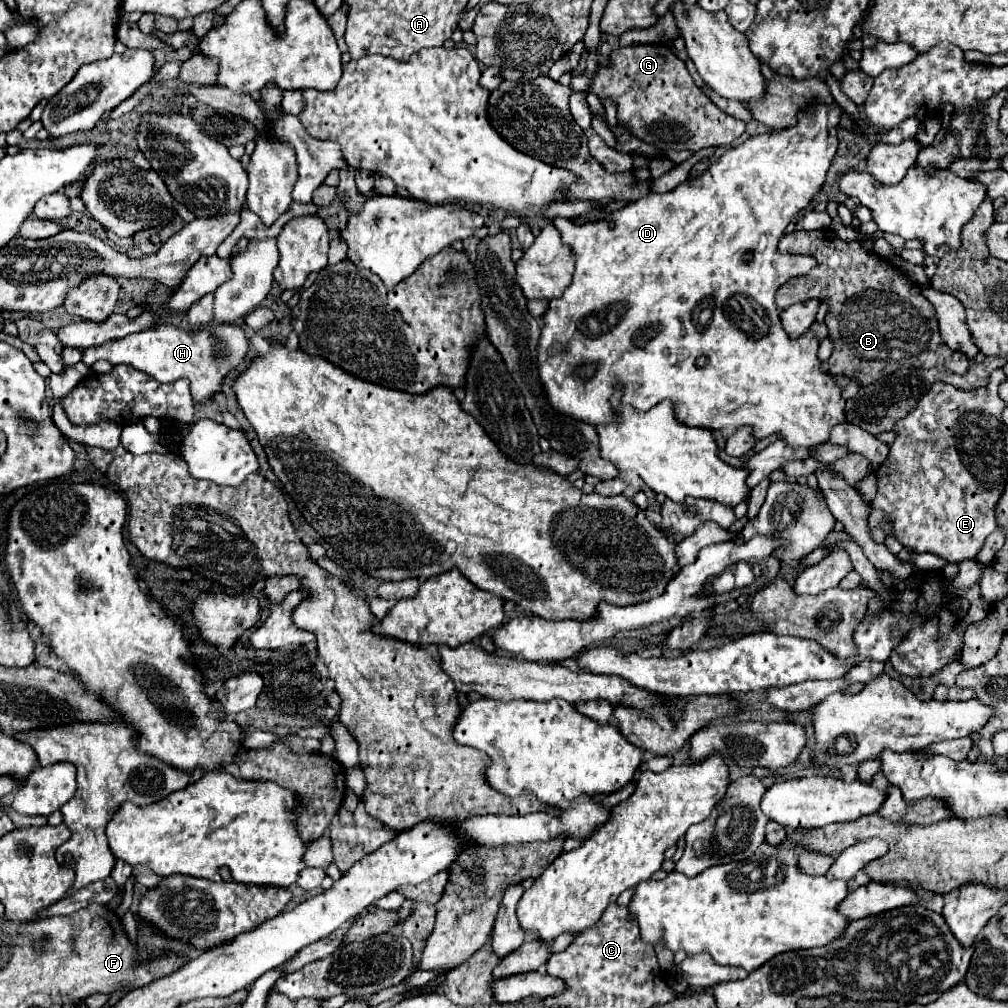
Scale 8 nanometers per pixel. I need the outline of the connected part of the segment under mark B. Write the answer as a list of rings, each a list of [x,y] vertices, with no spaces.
[[[791,231],[779,241],[779,253],[795,253],[815,257],[817,265],[801,277],[789,279],[777,291],[777,307],[787,309],[793,303],[807,299],[821,299],[829,305],[825,323],[835,351],[829,357],[831,375],[847,375],[869,385],[899,367],[909,363],[913,367],[947,367],[963,375],[969,359],[951,351],[939,337],[933,305],[921,295],[919,285],[905,277],[893,263],[863,249],[861,243],[845,243],[833,231]]]

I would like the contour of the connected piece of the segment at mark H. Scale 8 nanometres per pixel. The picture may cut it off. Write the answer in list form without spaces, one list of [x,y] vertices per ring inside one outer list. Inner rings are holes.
[[[213,323],[213,331],[209,327],[201,327],[197,331],[185,331],[173,325],[159,325],[155,329],[139,331],[127,335],[125,339],[117,339],[113,343],[105,343],[101,347],[89,347],[83,353],[83,363],[91,367],[99,359],[107,359],[113,365],[127,363],[139,371],[149,373],[157,381],[177,381],[181,377],[189,379],[189,389],[193,401],[197,405],[205,405],[213,399],[215,393],[221,393],[223,379],[229,371],[239,367],[239,363],[247,357],[249,341],[239,325],[233,323]]]

